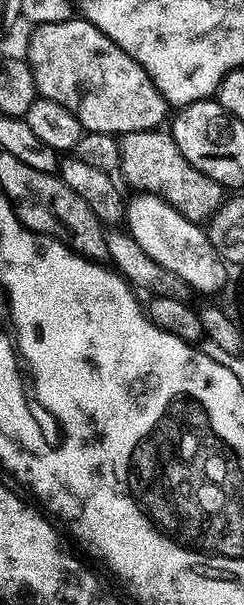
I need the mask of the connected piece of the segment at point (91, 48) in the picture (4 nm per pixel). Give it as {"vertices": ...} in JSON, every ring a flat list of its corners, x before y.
{"vertices":[[72,17,60,23,38,24,32,30,26,60,31,67,36,92,42,98,57,101,57,105,65,105,65,109,81,121,84,132,122,137,138,131,156,130,162,124,159,122,168,118,169,104,161,97,145,69,141,69,125,49,105,37,105,33,97,30,88,19]]}

